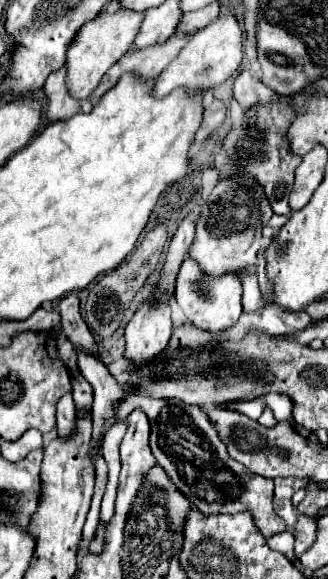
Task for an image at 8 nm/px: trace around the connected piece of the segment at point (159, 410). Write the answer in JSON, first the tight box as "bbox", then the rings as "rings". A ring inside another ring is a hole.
{"bbox":[113,395,286,537],"rings":[[[131,395],[126,400],[113,404],[117,416],[124,420],[140,407],[152,425],[150,447],[158,465],[166,471],[170,481],[190,499],[202,513],[240,513],[250,511],[260,531],[268,537],[286,531],[286,523],[272,509],[274,483],[262,475],[250,473],[242,463],[234,461],[226,445],[218,439],[216,429],[208,421],[206,411],[200,405],[188,405],[180,399],[156,399],[142,395]]]}

